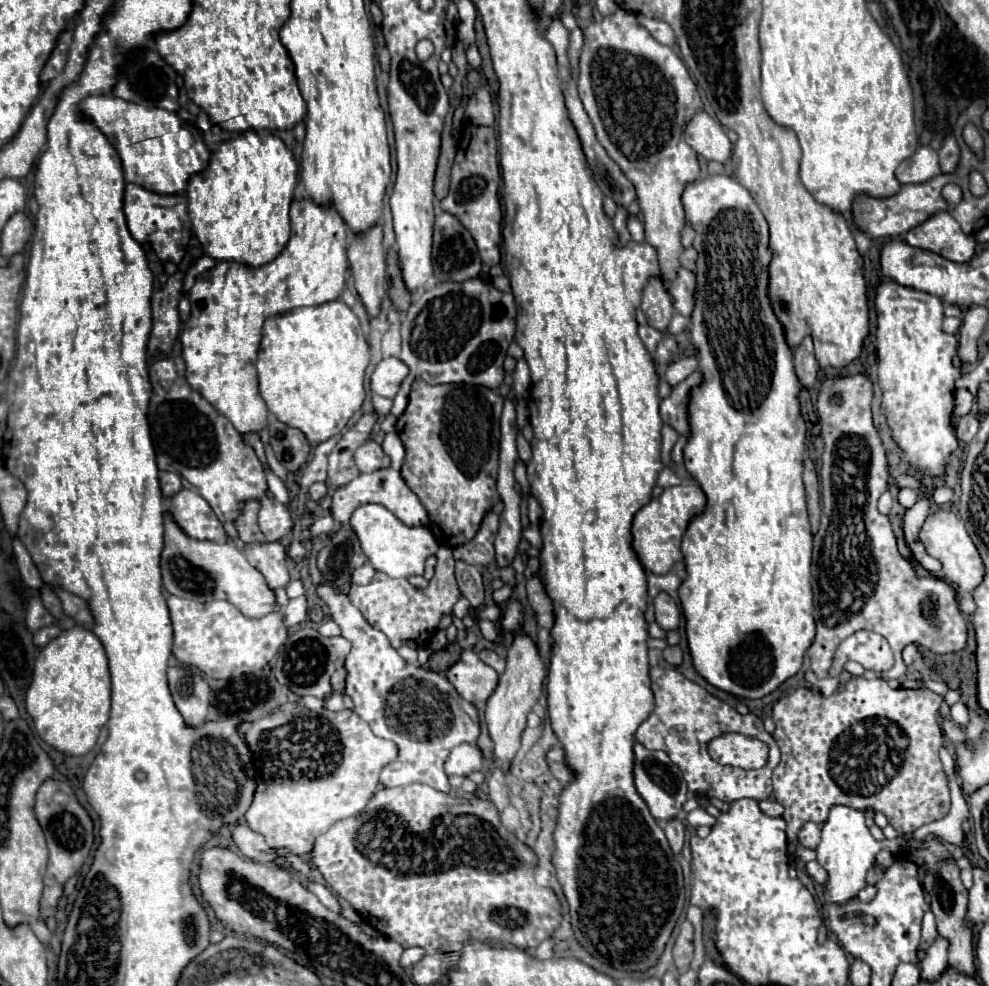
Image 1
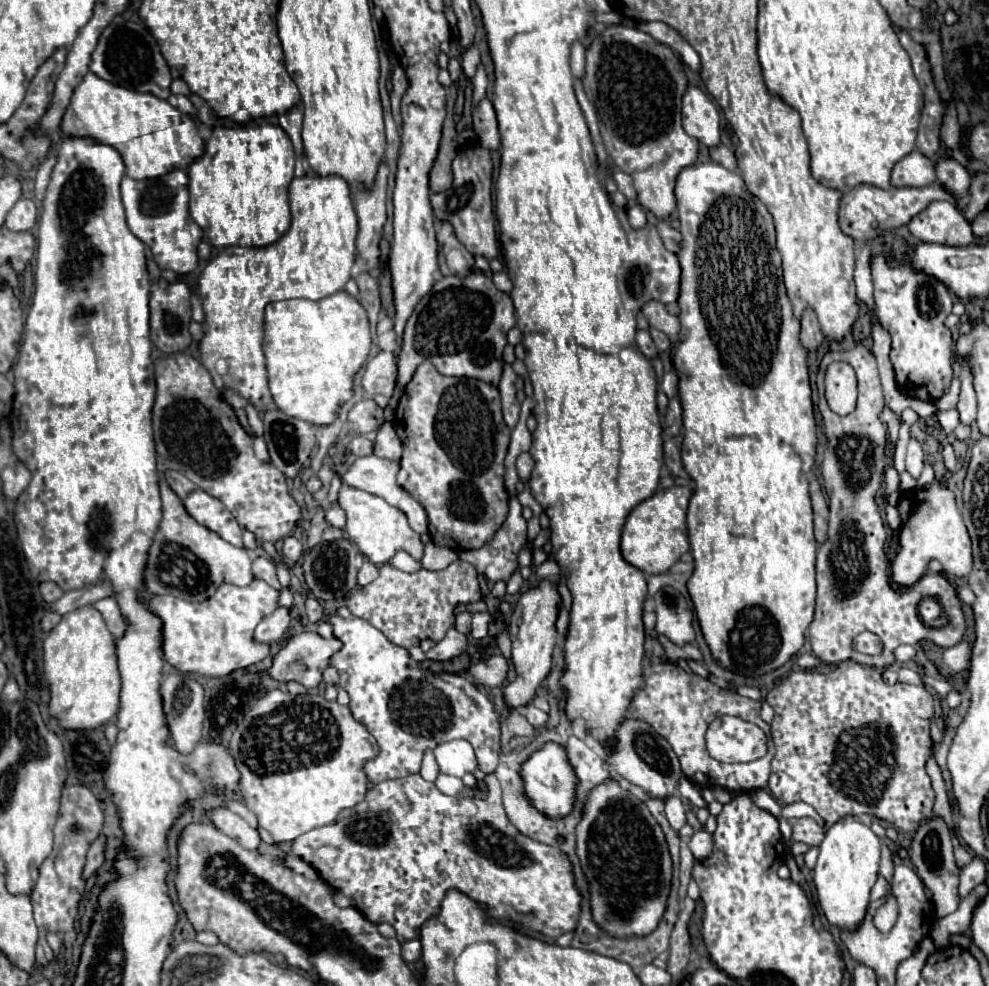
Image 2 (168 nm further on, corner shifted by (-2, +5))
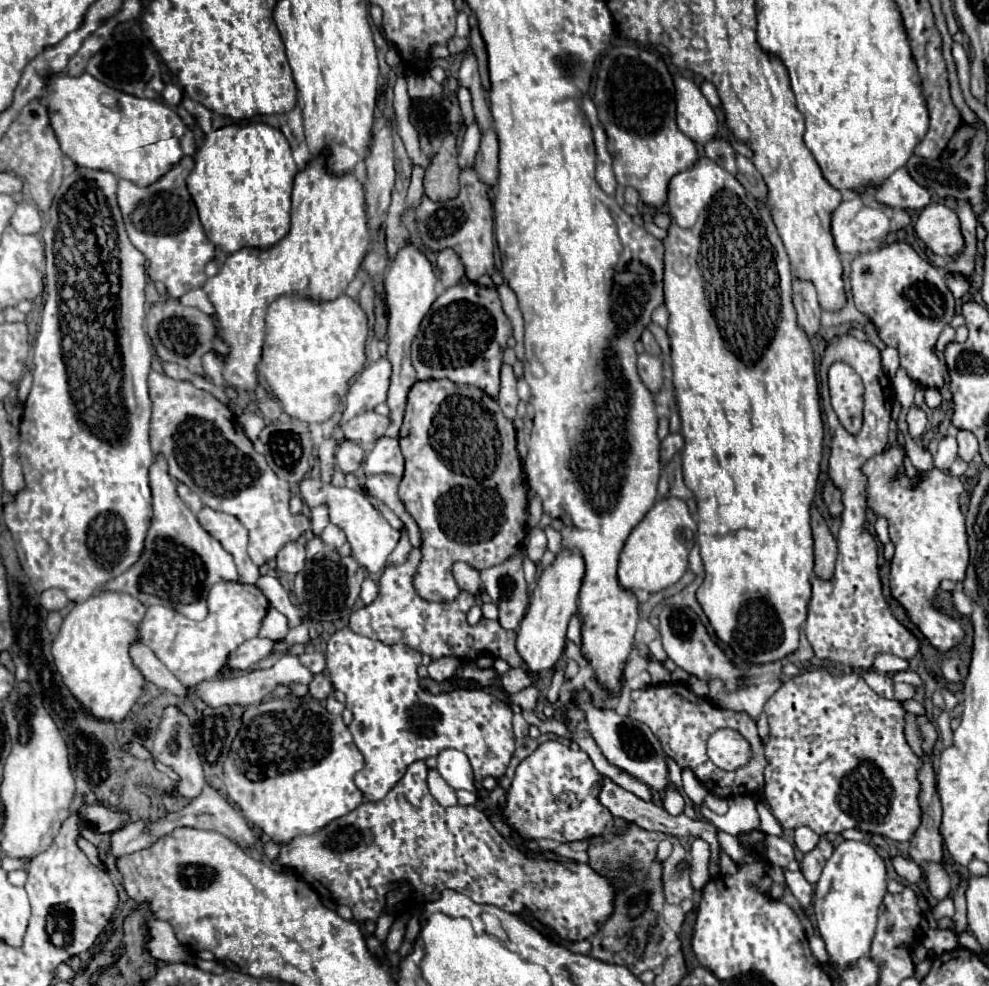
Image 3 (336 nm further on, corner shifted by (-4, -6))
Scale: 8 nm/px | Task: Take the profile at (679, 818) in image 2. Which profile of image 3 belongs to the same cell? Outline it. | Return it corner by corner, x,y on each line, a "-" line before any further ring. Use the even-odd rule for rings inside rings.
669,787
669,789
665,791
665,801
663,801
663,807
667,809
667,813
669,813
669,815
681,815
681,813
683,813
683,807
685,807
681,793
679,793
677,789

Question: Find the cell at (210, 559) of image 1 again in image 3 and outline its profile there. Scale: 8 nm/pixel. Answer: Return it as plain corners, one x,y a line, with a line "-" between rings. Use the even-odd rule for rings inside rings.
157,457
151,465
149,481
153,491
153,523
145,539
145,551
129,571
111,579
99,591
127,593
145,603
145,607
165,605
189,619
205,619
209,587
219,581
239,581
233,557
199,525
197,517
179,499
163,457

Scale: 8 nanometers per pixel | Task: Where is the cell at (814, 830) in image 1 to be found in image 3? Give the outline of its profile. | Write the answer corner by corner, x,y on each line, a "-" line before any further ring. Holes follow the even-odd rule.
797,827
793,839
795,839
795,847
801,853
813,851
817,847
817,843
819,843
819,835
813,829
809,829
809,827

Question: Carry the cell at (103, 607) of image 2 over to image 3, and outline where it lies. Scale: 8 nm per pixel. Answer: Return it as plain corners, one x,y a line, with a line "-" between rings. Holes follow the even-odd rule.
137,639
133,643
133,647
129,649
133,665
141,671
141,675
155,683
157,687
163,687
167,691
171,691
173,695
185,695
187,689
179,683
179,679
153,655
153,651
149,647
145,647
145,643
141,643
141,639

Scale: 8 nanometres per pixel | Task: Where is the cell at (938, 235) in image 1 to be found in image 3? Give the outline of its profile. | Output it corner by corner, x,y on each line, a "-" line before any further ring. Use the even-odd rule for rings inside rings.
933,203
923,209
915,223
915,233
935,255
957,257
965,247
955,211
941,203

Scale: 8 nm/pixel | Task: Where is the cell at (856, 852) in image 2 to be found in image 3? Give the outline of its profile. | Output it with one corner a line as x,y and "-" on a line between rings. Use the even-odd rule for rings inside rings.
841,841
835,847
831,859
825,863
813,895
817,927
827,945
831,963
837,969
849,967
853,961
869,953
877,925
877,913
885,893
887,873
877,851
865,841

